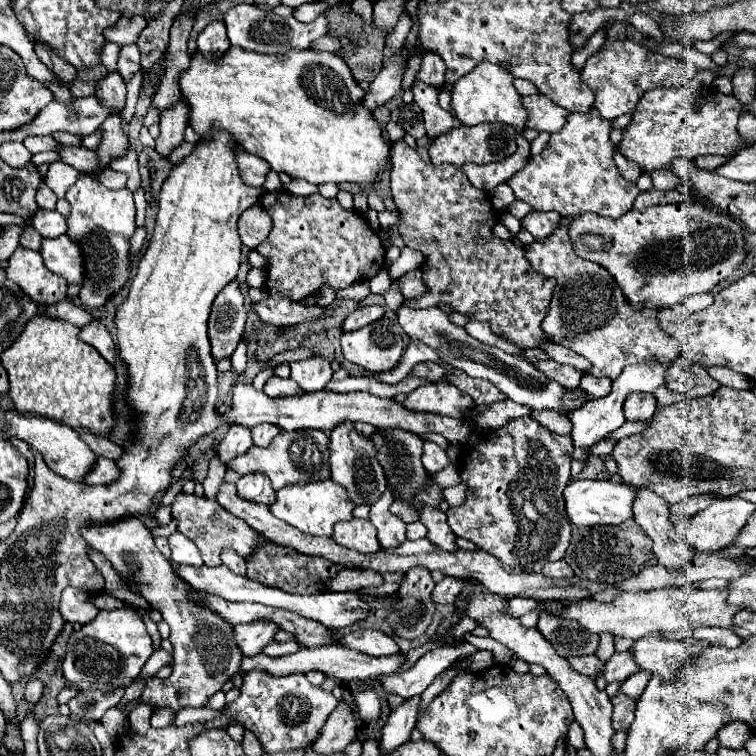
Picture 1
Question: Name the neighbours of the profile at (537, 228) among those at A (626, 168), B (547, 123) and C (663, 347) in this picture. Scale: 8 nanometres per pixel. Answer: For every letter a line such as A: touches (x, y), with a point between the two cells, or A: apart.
A: apart
B: apart
C: touches (551, 232)

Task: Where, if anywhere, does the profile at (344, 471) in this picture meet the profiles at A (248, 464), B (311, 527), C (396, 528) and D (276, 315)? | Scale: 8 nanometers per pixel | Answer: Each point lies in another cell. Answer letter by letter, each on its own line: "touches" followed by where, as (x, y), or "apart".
A: touches (330, 457)
B: touches (345, 491)
C: touches (379, 497)
D: apart

